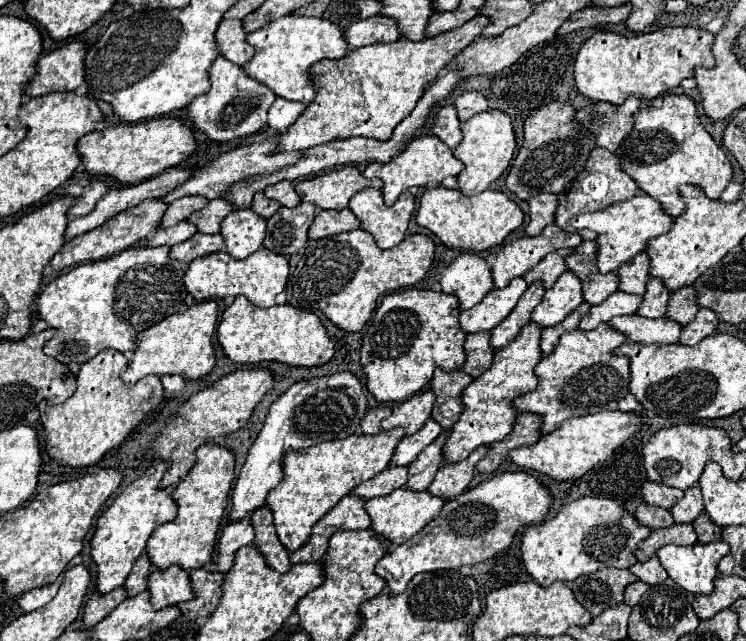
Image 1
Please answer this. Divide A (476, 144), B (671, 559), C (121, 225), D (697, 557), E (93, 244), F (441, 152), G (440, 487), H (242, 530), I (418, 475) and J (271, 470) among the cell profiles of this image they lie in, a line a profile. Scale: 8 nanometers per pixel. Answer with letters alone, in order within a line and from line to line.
A
B D
C E
F
G
H
I
J

